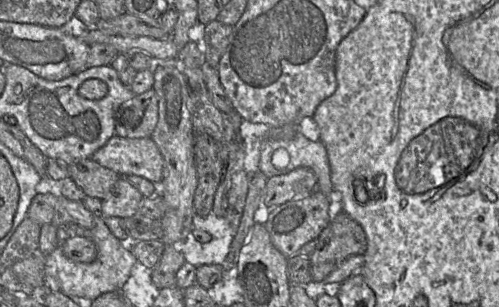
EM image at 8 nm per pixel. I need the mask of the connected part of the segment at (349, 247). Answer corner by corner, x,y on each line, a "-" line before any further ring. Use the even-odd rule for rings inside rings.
343,211
337,212
317,238
315,251
309,256
312,281
324,280
346,258
363,255
367,248
367,237
362,226

